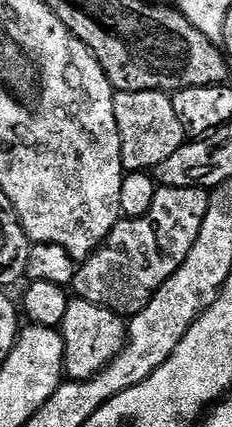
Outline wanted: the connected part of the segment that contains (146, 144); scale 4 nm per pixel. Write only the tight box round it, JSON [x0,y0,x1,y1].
[114,92,187,173]

